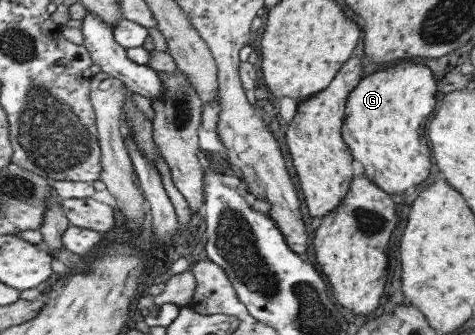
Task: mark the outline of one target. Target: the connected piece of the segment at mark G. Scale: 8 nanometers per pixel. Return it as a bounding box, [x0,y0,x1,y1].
[341,59,436,196]

